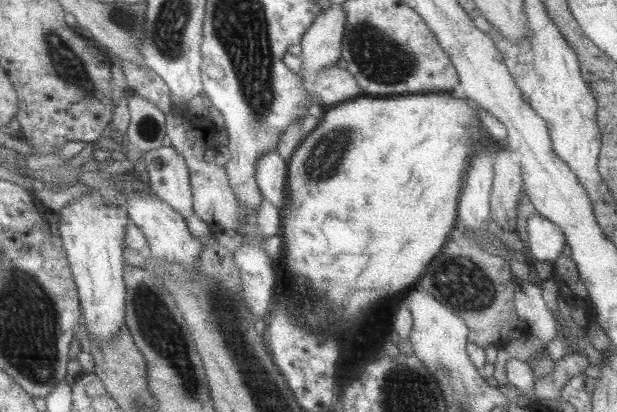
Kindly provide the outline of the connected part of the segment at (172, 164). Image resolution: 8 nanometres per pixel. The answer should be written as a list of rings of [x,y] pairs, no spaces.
[[[172,146],[144,151],[149,190],[186,218],[194,214],[187,163]]]

